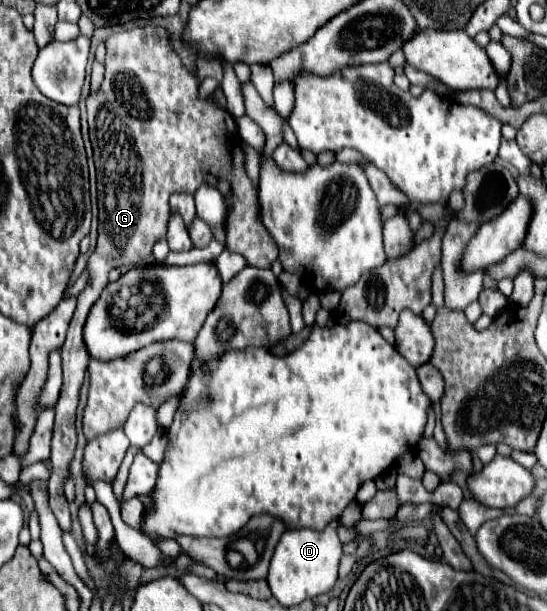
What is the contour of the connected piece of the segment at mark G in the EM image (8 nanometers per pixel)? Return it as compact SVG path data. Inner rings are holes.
M136 27L130 31L114 33L106 41L106 73L104 81L100 85L100 91L90 93L86 97L88 107L88 123L90 123L90 141L94 149L94 163L98 173L98 209L100 209L100 227L98 227L98 245L96 251L88 259L88 283L78 295L78 305L66 335L66 341L60 349L64 359L64 385L60 391L60 399L56 403L56 421L54 421L54 433L52 433L52 453L50 453L50 509L56 515L60 529L70 533L72 531L72 517L68 509L68 501L64 497L64 483L70 479L70 461L74 457L76 449L76 407L80 399L80 387L86 377L86 369L90 363L88 349L84 347L84 323L88 317L88 311L92 303L96 303L96 297L100 297L100 291L108 283L108 273L112 267L138 267L142 265L150 255L156 241L164 239L166 235L166 223L170 215L168 199L172 193L198 189L200 183L214 185L224 201L226 201L226 249L240 253L248 259L254 267L268 267L278 257L278 247L266 227L258 219L258 197L256 189L246 175L244 169L244 154L241 147L240 135L236 129L234 117L218 109L210 99L198 97L200 79L190 73L180 57L176 55L174 47L168 41L168 31L164 27Z

